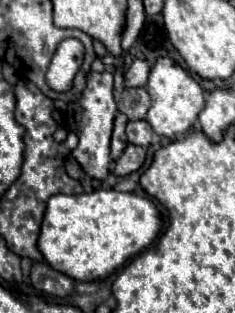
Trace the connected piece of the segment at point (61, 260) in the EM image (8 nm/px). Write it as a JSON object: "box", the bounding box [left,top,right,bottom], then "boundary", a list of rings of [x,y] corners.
{"box":[38,188,162,281],"boundary":[[[98,188],[79,195],[52,195],[42,221],[38,249],[48,265],[76,281],[106,279],[148,249],[162,229],[154,201],[133,192]]]}

